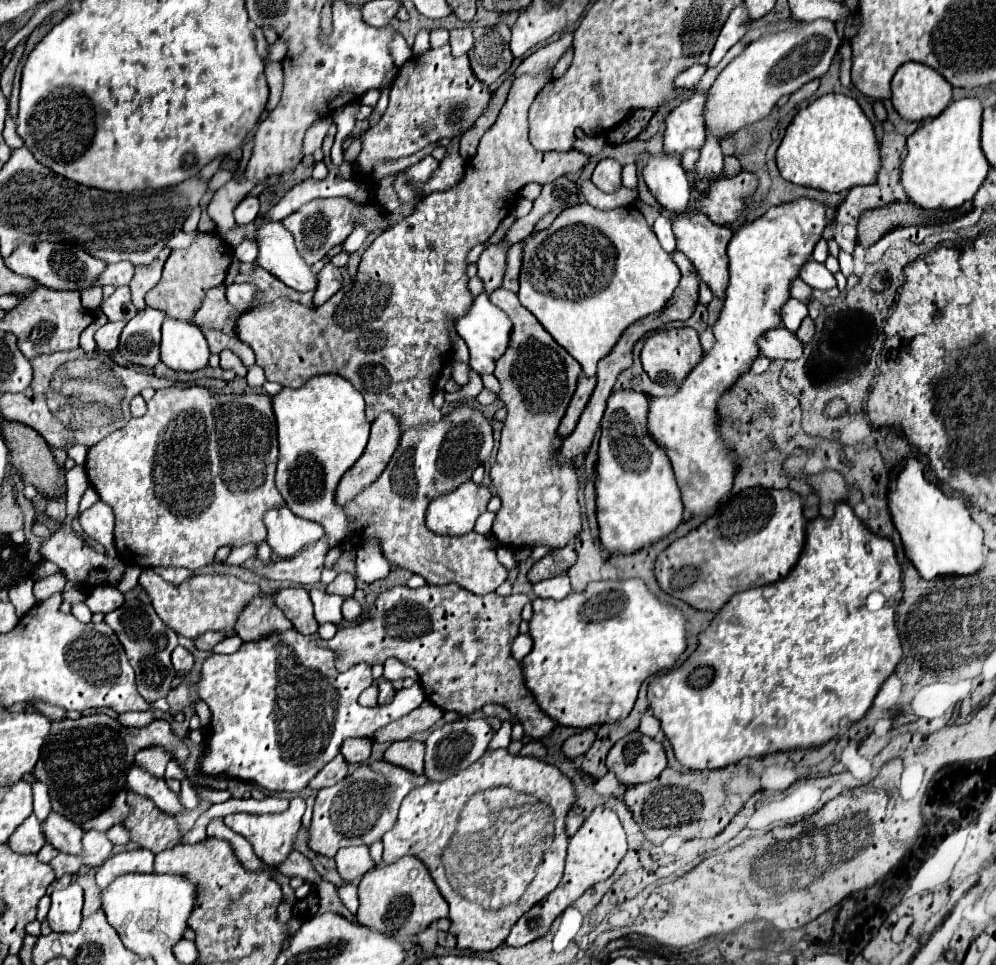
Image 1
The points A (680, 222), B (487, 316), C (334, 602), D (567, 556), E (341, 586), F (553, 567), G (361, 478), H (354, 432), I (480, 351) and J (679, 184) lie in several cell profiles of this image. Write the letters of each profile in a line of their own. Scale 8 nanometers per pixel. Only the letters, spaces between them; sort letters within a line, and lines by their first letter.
A
B I
C
D F
E
G
H
J

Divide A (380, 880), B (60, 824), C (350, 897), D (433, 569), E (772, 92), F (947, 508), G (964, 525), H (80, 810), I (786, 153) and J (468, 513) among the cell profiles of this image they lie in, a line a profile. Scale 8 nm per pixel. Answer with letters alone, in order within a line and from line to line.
A
B
C
D
E
F G
H
I
J

